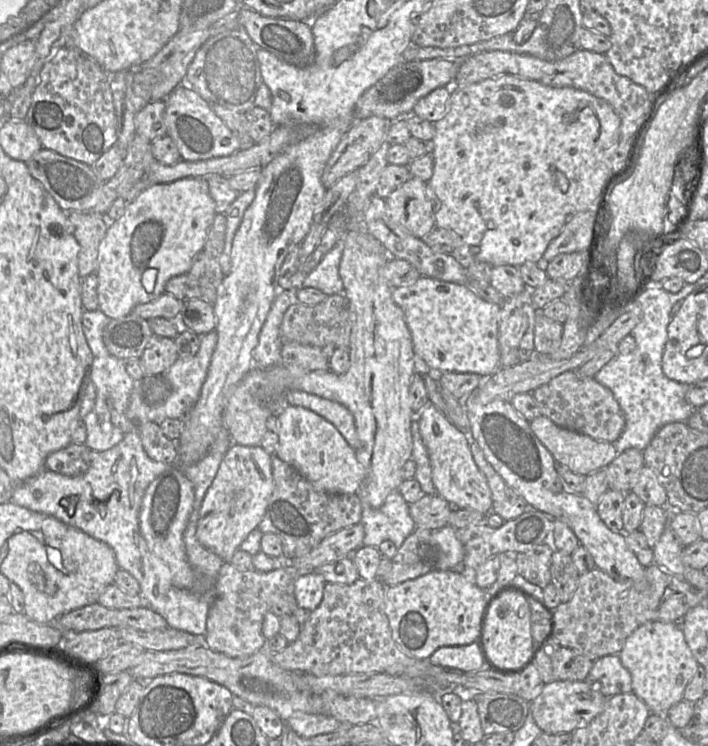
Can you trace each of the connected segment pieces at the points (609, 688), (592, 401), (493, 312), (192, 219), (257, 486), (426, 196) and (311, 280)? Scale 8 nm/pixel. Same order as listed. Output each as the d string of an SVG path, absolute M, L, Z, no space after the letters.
M607 655L594 661L585 681L598 689L605 698L632 693L631 675L618 655Z
M566 371L537 387L532 393L541 415L556 425L585 434L593 439L613 443L625 427L625 419L612 392L594 377L582 378L577 371Z
M420 276L414 283L393 288L392 298L402 309L411 333L414 353L421 367L434 374L446 372L475 373L484 379L500 367L498 320L501 306L477 296L465 284Z
M189 177L170 183L151 184L143 190L128 203L119 219L109 222L105 238L100 243L95 272L99 309L106 316L117 319L132 313L136 305L151 302L166 293L167 281L187 274L192 258L203 250L216 214L215 202L204 178Z
M233 443L203 498L196 530L198 541L223 561L230 561L241 543L260 524L273 490L272 455L261 446Z
M410 177L385 199L389 217L417 238L423 238L435 227L438 201L428 183Z
M341 243L330 249L319 264L307 275L302 287L319 289L325 295L342 294L343 282L339 276L339 264L342 256Z

